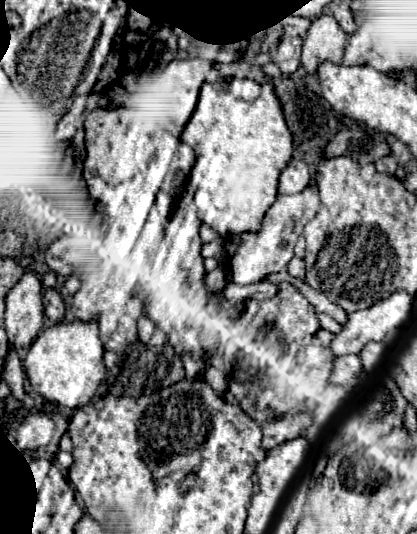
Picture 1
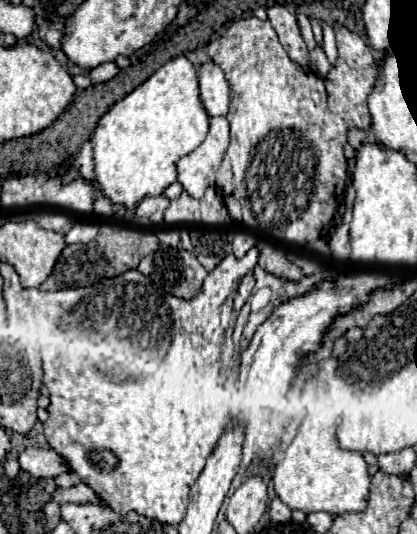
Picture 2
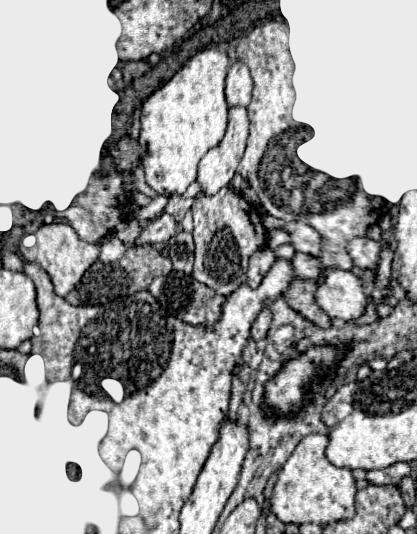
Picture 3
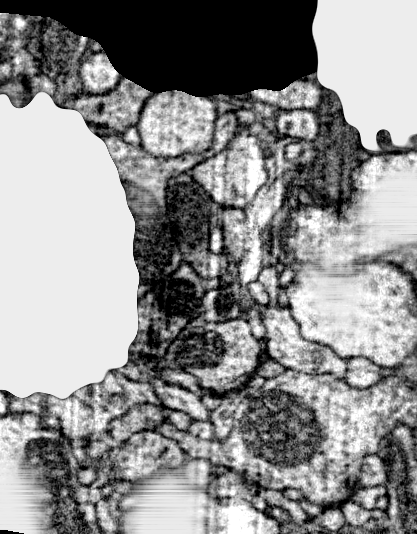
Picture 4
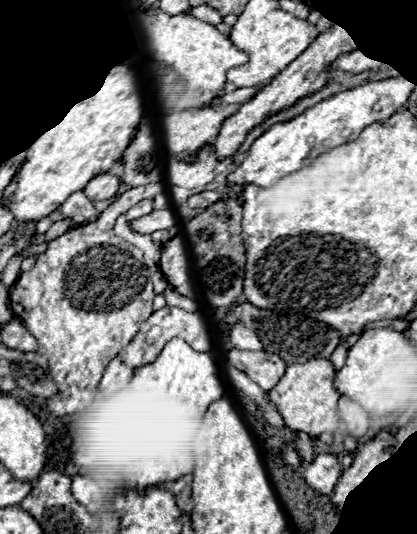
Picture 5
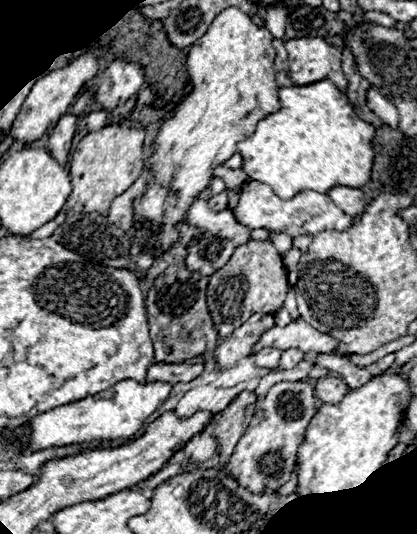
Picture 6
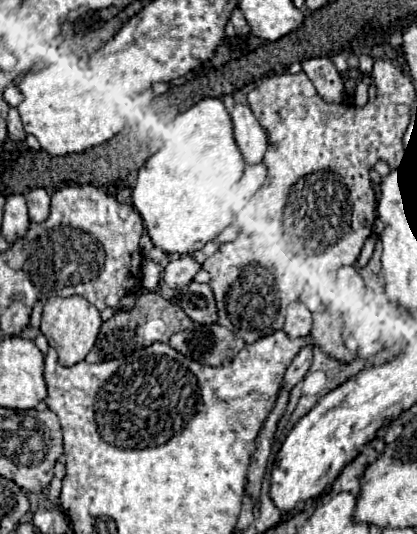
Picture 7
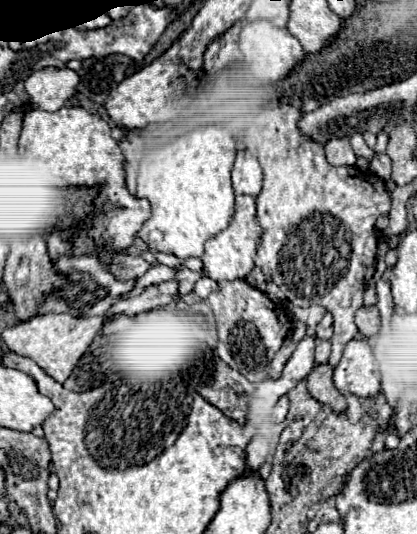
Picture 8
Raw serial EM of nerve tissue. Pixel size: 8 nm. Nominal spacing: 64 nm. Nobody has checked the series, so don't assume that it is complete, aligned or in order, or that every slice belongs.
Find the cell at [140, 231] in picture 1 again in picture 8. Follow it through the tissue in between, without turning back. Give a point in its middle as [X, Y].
[68, 148]

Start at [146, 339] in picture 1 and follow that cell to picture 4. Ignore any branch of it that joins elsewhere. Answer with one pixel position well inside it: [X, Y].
[233, 222]

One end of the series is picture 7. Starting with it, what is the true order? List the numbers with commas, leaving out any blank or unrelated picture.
7, 2, 3, 8, 4, 5, 6, 1

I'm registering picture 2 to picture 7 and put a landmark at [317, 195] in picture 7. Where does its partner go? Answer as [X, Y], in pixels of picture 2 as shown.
[283, 158]

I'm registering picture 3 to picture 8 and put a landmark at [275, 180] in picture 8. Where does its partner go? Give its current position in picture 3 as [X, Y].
[263, 91]

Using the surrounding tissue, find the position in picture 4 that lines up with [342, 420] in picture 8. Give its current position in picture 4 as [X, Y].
[109, 431]

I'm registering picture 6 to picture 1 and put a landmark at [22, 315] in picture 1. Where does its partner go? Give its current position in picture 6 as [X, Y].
[36, 112]

